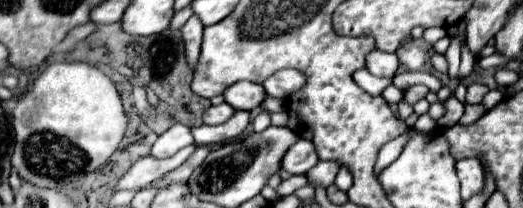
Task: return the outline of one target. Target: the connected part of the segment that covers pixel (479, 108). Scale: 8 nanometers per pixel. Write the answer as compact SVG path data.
M466 104L465 105L465 112L461 119L459 120L459 123L461 125L469 125L474 123L476 120L478 120L483 114L485 113L485 109L481 104Z

